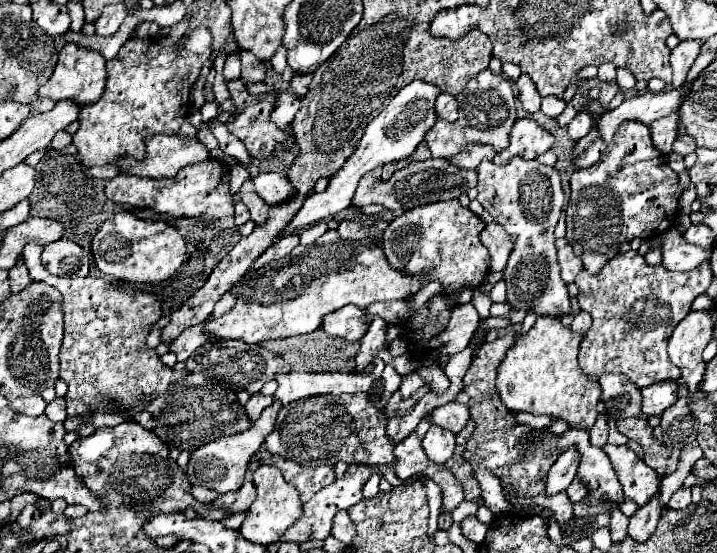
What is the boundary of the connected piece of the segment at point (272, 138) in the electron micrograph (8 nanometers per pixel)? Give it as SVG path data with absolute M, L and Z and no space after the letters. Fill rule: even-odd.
M261 100L239 112L235 120L227 126L229 132L245 144L251 158L265 160L273 154L277 144L281 144L283 148L291 148L295 142L291 128L283 130L277 128L277 124L273 124L271 112L273 112L273 104Z

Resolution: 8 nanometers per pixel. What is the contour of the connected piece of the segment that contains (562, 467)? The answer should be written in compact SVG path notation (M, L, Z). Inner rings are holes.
M563 452L563 456L559 456L557 462L547 472L545 494L553 496L557 492L567 490L573 478L575 478L575 452Z

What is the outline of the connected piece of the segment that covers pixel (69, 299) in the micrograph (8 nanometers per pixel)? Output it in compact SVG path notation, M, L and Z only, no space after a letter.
M31 276L57 288L63 296L65 334L59 352L59 378L69 386L67 416L81 418L77 436L91 436L97 426L89 420L97 412L125 412L137 406L143 398L157 398L169 390L171 384L183 380L187 370L175 372L161 362L161 356L147 348L147 336L153 324L163 316L161 302L155 294L121 288L103 278L59 278L59 276Z

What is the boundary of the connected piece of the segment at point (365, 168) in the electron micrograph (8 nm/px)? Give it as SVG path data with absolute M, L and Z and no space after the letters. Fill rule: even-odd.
M415 80L415 82L407 84L405 88L401 88L397 92L397 96L389 102L389 106L367 126L363 138L359 140L355 154L347 160L347 164L343 164L343 168L335 176L331 176L325 192L307 196L301 210L295 214L291 224L283 230L283 236L291 234L295 228L315 224L317 220L323 220L327 216L341 212L343 208L347 208L351 204L351 196L355 194L357 182L363 178L363 174L367 174L367 172L371 172L377 166L383 166L387 162L403 160L407 156L411 156L415 152L415 148L425 140L425 134L431 130L431 126L437 122L435 100L439 94L441 92L433 84L427 84L423 80Z

